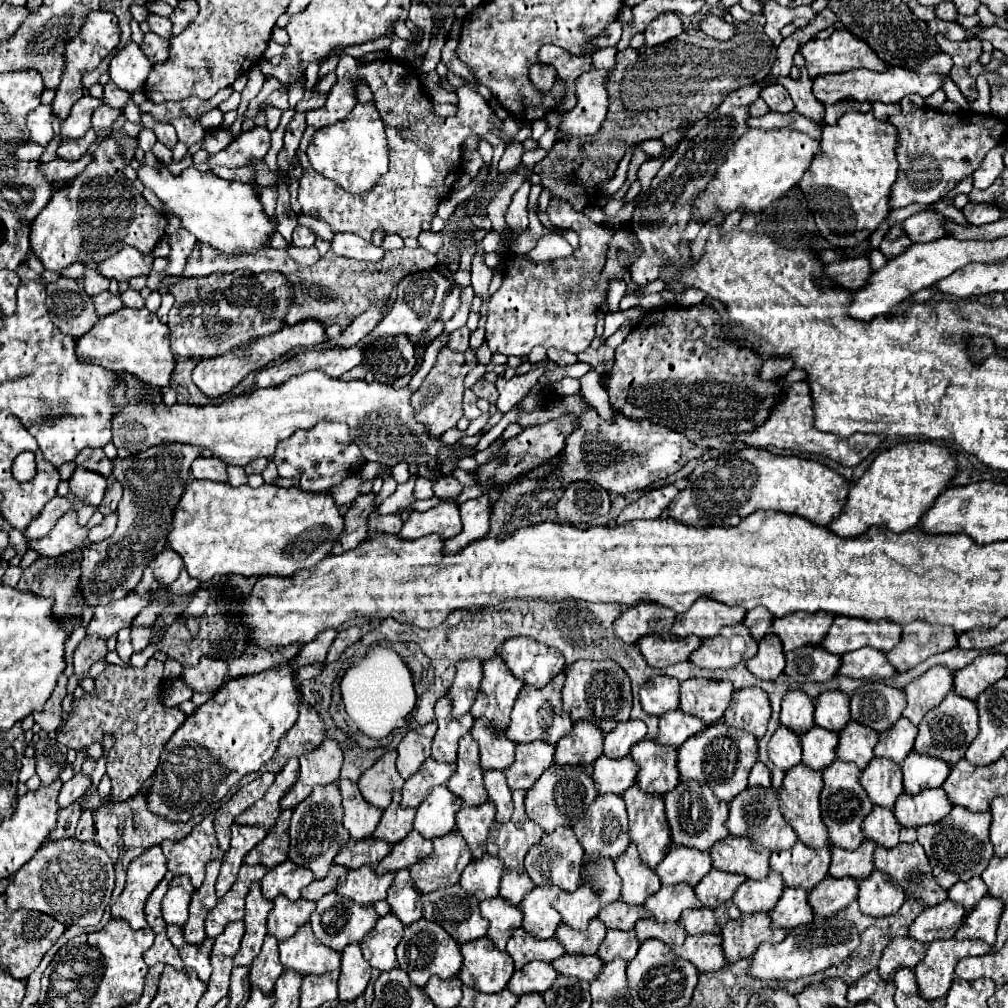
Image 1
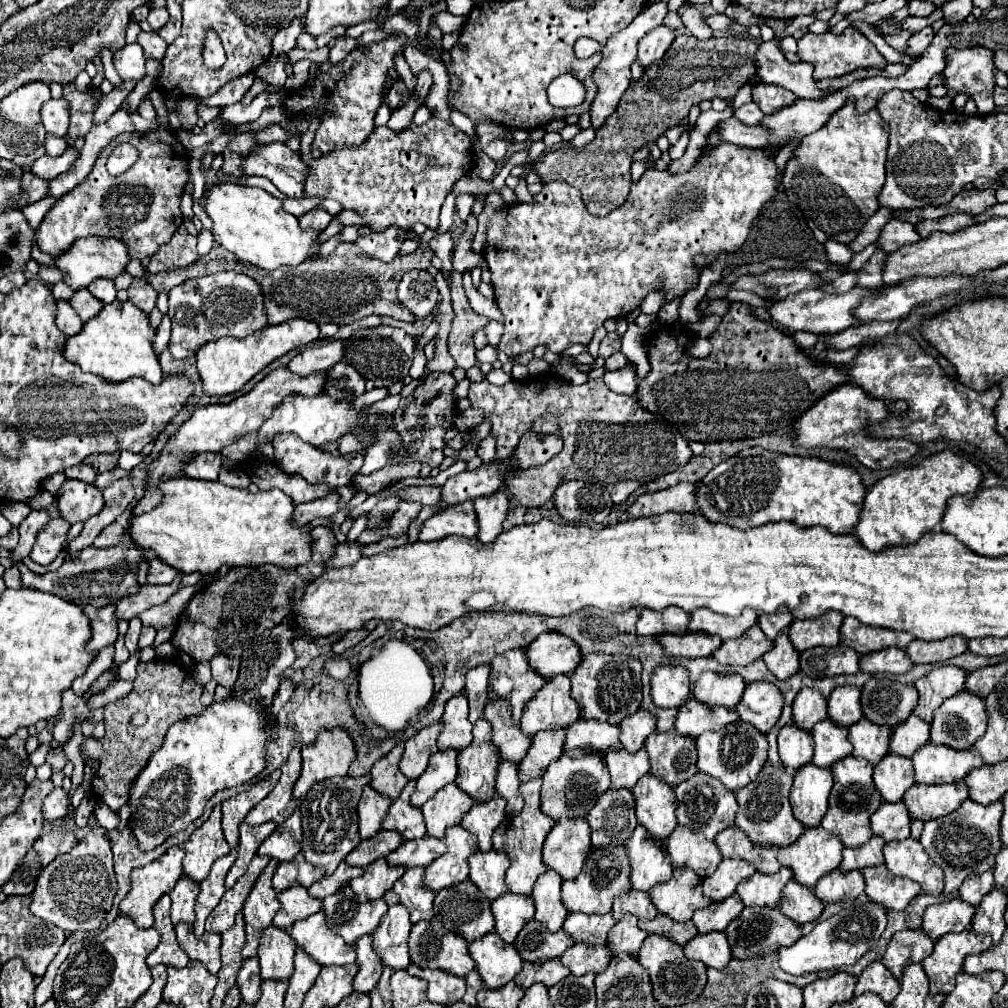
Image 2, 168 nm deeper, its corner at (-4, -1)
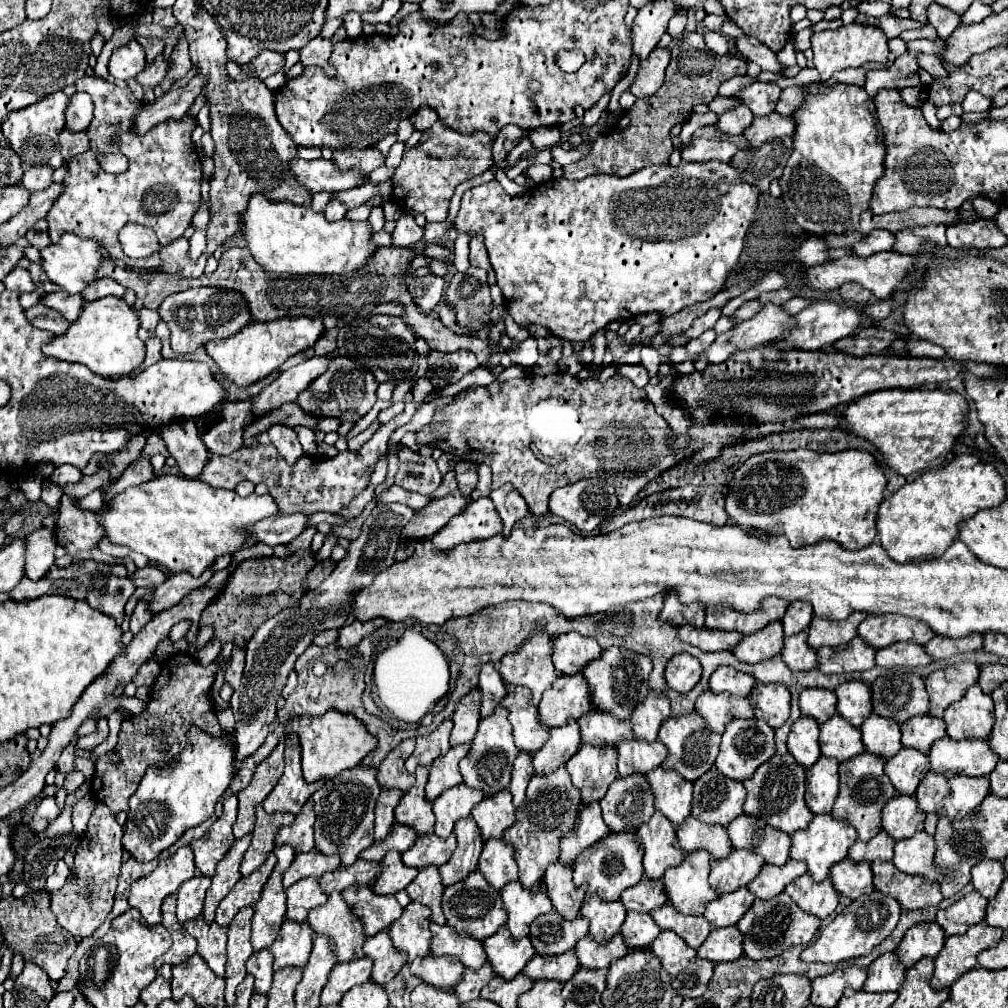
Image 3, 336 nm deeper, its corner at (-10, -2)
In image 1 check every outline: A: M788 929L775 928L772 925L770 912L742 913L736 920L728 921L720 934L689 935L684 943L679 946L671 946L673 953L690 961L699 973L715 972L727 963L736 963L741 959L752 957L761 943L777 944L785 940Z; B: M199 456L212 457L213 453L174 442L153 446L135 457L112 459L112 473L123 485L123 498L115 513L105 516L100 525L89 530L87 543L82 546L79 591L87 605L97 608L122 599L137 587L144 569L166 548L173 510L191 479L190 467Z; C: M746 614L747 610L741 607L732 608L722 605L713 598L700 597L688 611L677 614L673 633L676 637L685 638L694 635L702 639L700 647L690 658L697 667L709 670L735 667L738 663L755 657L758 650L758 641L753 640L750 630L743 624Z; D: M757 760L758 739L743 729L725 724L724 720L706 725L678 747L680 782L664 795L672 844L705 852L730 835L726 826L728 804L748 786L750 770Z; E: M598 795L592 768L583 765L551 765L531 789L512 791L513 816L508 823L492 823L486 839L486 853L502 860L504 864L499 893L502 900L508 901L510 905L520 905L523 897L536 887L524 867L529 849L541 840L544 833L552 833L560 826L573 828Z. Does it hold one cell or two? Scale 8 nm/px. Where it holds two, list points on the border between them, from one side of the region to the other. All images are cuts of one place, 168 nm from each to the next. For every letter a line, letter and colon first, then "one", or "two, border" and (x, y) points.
A: two, border (720, 934), (722, 952), (728, 962)
B: two, border (116, 512), (117, 521), (112, 533), (98, 542), (87, 543)
C: two, border (742, 624), (736, 623), (723, 626), (715, 636), (702, 640)
D: two, border (680, 780), (696, 780), (706, 784), (717, 797), (727, 804)
E: two, border (527, 790), (523, 802), (526, 815), (545, 832)

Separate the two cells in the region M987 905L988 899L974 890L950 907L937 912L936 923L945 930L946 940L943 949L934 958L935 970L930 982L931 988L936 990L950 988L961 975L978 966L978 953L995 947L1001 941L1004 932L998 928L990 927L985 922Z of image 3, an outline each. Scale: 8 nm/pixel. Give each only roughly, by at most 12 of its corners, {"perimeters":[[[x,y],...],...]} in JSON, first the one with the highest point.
{"perimeters":[[[971,891],[937,912],[946,936],[985,920],[988,899]],[[984,920],[946,936],[934,958],[931,988],[950,988],[978,966],[1002,930]]]}

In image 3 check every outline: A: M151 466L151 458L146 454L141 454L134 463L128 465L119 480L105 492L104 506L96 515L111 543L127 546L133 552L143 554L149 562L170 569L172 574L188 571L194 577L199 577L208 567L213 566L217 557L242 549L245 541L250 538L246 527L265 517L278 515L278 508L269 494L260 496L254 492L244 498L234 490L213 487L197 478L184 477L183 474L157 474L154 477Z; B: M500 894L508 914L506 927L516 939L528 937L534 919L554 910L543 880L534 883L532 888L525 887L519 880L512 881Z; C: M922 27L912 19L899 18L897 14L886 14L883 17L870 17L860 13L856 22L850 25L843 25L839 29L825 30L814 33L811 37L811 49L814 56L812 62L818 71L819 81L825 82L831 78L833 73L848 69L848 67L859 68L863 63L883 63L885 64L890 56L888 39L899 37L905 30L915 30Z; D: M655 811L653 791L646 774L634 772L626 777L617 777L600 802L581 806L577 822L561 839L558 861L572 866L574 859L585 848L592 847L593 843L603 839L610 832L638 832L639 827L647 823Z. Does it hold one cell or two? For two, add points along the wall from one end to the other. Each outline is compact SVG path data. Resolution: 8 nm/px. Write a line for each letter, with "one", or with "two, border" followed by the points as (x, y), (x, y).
A: two, border (154, 477), (138, 485), (129, 486), (118, 491), (104, 504)
B: one
C: two, border (856, 22), (876, 25), (888, 38)
D: two, border (600, 802), (602, 819), (610, 831)

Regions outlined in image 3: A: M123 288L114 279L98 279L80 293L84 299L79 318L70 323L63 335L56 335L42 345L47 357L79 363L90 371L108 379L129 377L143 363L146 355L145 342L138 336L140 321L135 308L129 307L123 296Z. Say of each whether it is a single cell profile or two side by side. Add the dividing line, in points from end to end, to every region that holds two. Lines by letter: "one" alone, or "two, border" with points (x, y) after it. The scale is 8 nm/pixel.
A: two, border (121, 298), (107, 295), (94, 300), (84, 300)

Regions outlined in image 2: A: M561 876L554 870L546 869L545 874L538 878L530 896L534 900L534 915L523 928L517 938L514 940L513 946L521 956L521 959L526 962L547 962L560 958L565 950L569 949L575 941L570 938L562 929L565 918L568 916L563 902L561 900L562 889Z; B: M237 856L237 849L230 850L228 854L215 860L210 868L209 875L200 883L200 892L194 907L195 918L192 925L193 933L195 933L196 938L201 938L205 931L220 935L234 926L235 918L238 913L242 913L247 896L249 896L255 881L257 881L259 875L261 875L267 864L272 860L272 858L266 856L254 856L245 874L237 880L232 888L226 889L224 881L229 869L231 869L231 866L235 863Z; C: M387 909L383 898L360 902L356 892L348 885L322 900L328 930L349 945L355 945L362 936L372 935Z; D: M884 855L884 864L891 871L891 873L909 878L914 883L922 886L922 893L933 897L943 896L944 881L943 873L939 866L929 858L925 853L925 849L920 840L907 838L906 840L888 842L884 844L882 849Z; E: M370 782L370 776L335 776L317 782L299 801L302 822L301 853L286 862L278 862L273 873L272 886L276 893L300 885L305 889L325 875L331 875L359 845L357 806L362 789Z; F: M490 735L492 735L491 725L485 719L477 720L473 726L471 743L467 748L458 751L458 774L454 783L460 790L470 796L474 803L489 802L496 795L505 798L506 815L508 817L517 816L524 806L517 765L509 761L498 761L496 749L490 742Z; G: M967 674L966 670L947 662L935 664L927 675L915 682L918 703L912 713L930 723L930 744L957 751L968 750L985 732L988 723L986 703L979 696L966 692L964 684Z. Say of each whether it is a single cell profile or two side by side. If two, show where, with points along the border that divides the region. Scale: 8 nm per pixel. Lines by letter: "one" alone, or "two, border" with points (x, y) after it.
A: two, border (531, 919), (539, 921), (550, 931), (562, 929)
B: two, border (226, 889), (204, 921), (203, 927), (206, 930)
C: one
D: one
E: two, border (301, 852), (301, 855), (307, 861), (325, 874)
F: two, border (500, 762), (496, 766), (493, 781), (496, 794)
G: two, border (964, 689), (947, 697), (933, 712), (930, 723)

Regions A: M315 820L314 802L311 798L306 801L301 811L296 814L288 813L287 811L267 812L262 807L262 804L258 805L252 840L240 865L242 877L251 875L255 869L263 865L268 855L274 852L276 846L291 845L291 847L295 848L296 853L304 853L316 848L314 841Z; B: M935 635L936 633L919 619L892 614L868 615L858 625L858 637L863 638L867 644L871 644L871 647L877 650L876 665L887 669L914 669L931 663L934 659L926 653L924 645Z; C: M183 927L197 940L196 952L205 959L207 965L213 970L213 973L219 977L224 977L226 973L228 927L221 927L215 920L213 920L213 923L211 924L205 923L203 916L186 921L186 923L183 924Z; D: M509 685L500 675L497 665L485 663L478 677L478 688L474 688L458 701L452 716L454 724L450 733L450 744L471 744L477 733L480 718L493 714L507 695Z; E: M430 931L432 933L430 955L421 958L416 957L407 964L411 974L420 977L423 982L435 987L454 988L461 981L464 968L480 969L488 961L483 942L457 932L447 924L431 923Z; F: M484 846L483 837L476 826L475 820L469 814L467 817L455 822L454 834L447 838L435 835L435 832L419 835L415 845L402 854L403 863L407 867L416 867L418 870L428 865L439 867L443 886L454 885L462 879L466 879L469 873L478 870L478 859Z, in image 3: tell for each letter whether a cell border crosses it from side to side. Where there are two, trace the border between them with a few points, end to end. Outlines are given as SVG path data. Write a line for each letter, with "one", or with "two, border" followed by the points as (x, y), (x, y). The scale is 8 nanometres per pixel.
A: two, border (296, 814), (290, 823), (283, 825), (276, 833), (276, 845)
B: two, border (923, 646), (909, 639), (898, 640), (877, 650)
C: one
D: two, border (477, 688), (480, 690), (479, 714), (481, 717)
E: two, border (430, 955), (453, 955), (464, 967)
F: two, border (453, 834), (456, 836), (456, 847), (448, 859), (439, 867)

